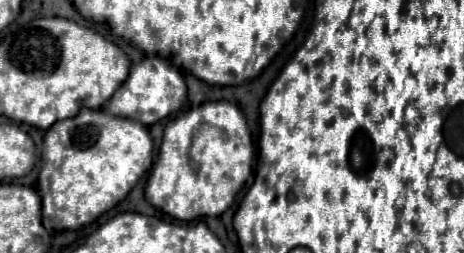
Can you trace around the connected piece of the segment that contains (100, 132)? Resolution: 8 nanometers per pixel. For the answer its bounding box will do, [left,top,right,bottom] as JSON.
[37,108,152,230]

